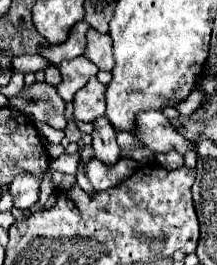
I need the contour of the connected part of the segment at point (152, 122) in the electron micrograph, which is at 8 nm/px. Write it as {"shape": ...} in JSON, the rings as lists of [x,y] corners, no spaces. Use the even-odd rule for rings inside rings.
{"shape":[[[158,110],[142,112],[136,116],[134,136],[140,140],[140,144],[146,150],[150,150],[154,154],[168,152],[172,148],[176,148],[180,154],[184,154],[190,148],[194,148],[192,142],[186,142],[186,138],[180,138],[180,134],[174,130],[174,126],[170,126],[168,118]]]}

